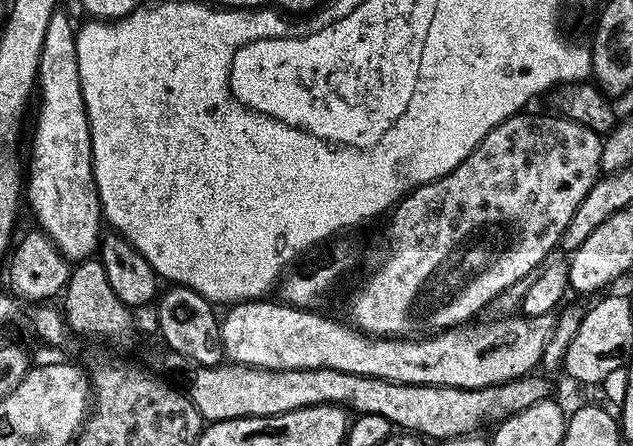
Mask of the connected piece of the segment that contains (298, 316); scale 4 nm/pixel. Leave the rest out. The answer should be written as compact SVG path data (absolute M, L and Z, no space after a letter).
M273 299L238 301L226 312L230 312L226 317L224 314L220 318L221 342L225 348L225 357L232 364L250 365L256 369L334 369L404 385L446 385L460 389L478 389L530 376L536 370L533 368L542 364L545 348L549 345L555 326L552 316L505 315L497 319L501 321L478 320L476 323L456 325L454 329L447 329L444 333L425 335L420 339L371 337L350 324L340 325L321 313L313 313L317 311L282 303L280 300L269 300Z

